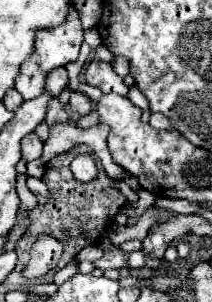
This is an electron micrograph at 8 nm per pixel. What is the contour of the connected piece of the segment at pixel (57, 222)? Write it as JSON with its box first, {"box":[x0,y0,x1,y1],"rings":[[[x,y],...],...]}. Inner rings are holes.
{"box":[29,144,126,264],"rings":[[[76,144],[72,150],[58,154],[56,158],[52,158],[44,166],[42,180],[46,182],[46,186],[50,190],[50,202],[36,206],[34,210],[29,212],[29,219],[34,218],[32,228],[44,228],[46,226],[46,234],[52,234],[56,240],[62,242],[62,246],[64,246],[62,264],[68,264],[70,260],[74,260],[76,252],[80,252],[88,244],[94,244],[98,240],[98,232],[102,228],[110,226],[110,222],[114,220],[118,210],[126,204],[124,194],[112,186],[114,182],[106,176],[102,166],[98,166],[98,178],[92,184],[80,184],[72,176],[70,162],[78,154],[94,154],[94,152],[86,144]]]}

